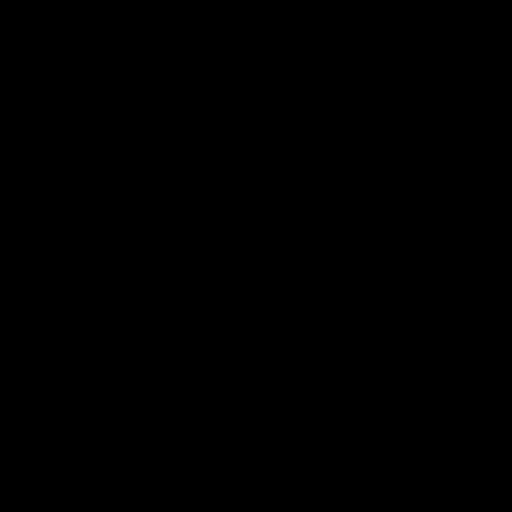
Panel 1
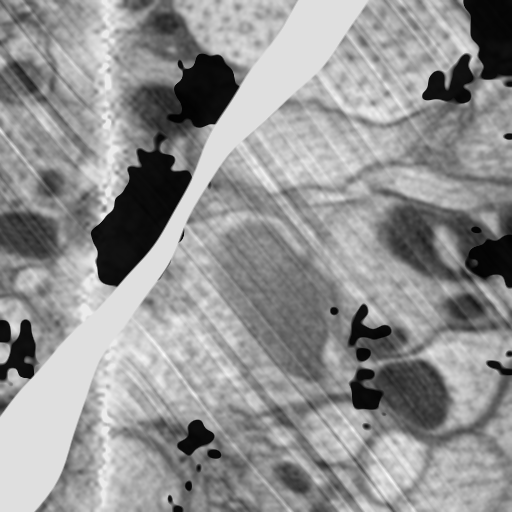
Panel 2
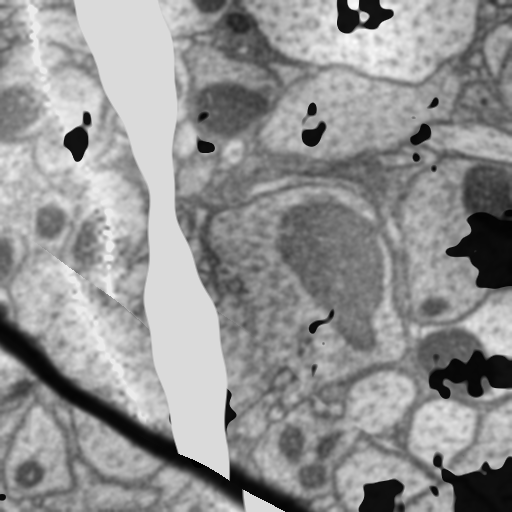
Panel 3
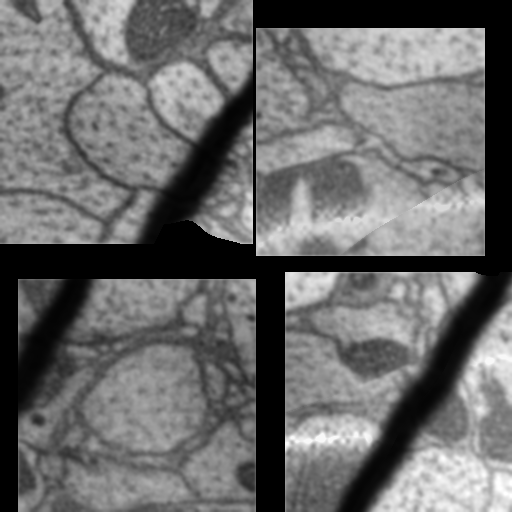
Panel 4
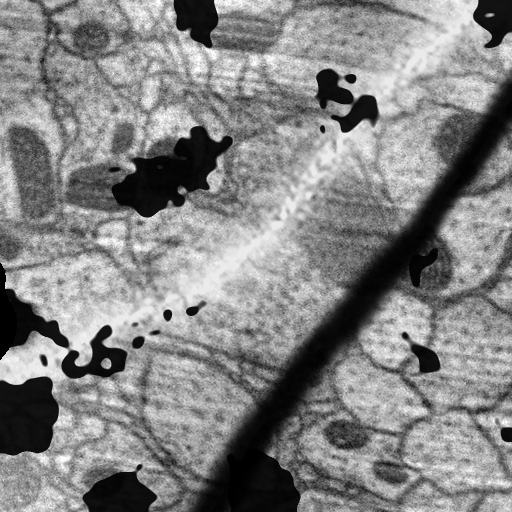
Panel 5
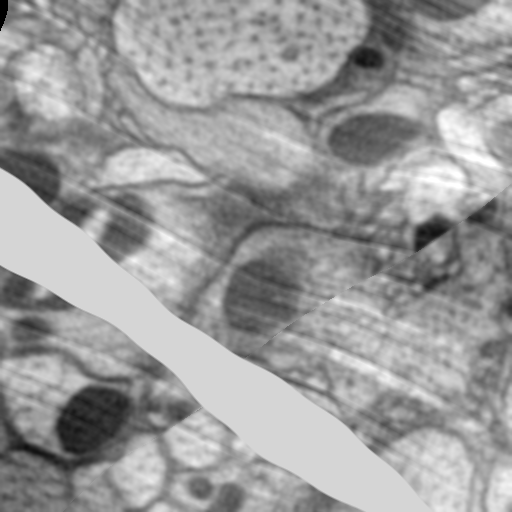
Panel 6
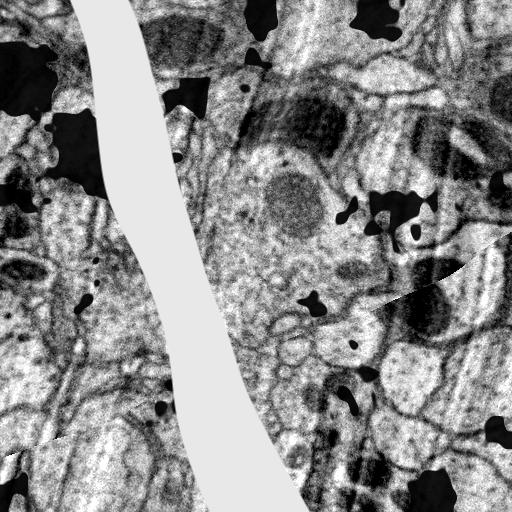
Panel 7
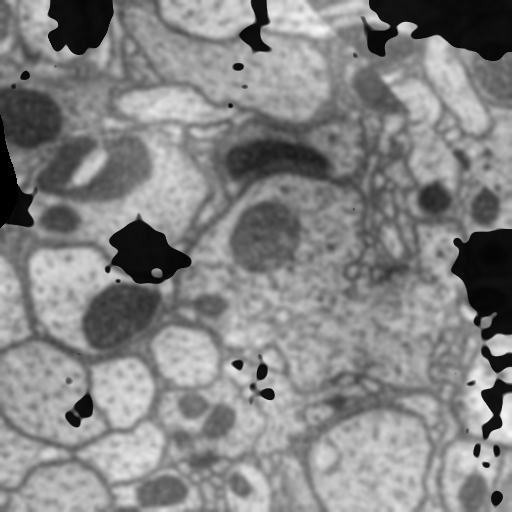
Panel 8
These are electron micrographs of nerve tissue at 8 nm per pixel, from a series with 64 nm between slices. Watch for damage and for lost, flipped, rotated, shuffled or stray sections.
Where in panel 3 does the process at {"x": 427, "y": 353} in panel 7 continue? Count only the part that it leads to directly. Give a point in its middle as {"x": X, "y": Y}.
{"x": 441, "y": 428}

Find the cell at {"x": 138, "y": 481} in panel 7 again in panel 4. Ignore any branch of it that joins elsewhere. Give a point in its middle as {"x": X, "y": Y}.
{"x": 152, "y": 399}

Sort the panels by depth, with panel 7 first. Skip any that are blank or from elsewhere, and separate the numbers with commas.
7, 8, 6, 3, 2, 5, 4

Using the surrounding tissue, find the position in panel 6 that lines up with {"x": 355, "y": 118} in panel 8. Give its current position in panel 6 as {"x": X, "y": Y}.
{"x": 333, "y": 177}

